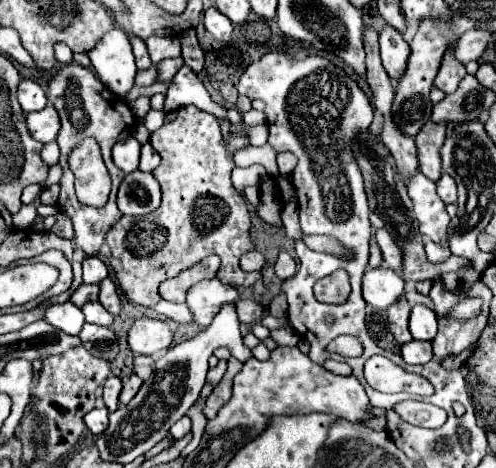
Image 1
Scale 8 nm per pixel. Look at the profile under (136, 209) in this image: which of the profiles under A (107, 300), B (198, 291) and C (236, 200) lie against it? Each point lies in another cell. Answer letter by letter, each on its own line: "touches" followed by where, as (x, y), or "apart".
A: apart
B: apart
C: touches (157, 206)

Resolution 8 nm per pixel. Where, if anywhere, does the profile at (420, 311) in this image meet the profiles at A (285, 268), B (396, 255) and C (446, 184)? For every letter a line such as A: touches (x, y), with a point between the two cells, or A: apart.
A: apart
B: apart
C: apart

